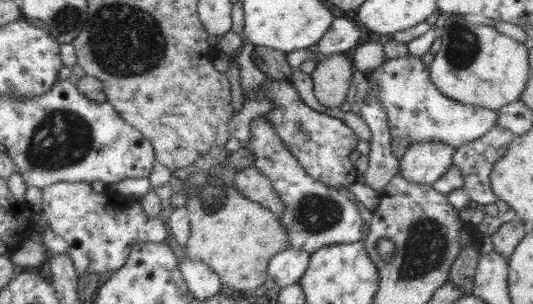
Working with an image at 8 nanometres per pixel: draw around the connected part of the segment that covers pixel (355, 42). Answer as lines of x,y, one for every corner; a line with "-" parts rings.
345,16
337,17
316,43
314,49
326,57
333,54
345,54
360,45
359,39
361,39
361,28

